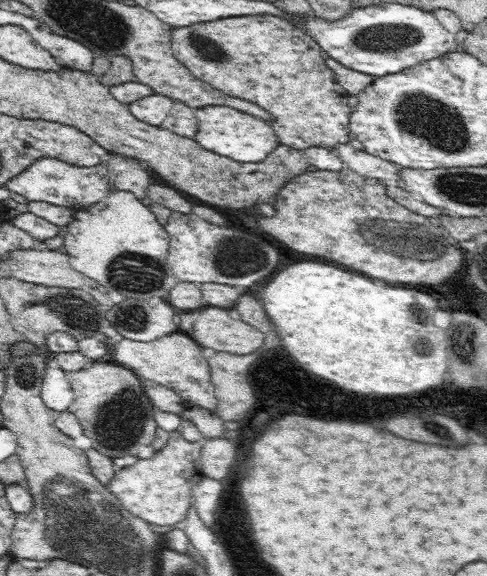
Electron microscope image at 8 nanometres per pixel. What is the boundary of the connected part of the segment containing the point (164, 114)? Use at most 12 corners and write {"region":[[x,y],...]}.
{"region":[[154,93],[131,102],[138,120],[160,127],[173,101]]}

